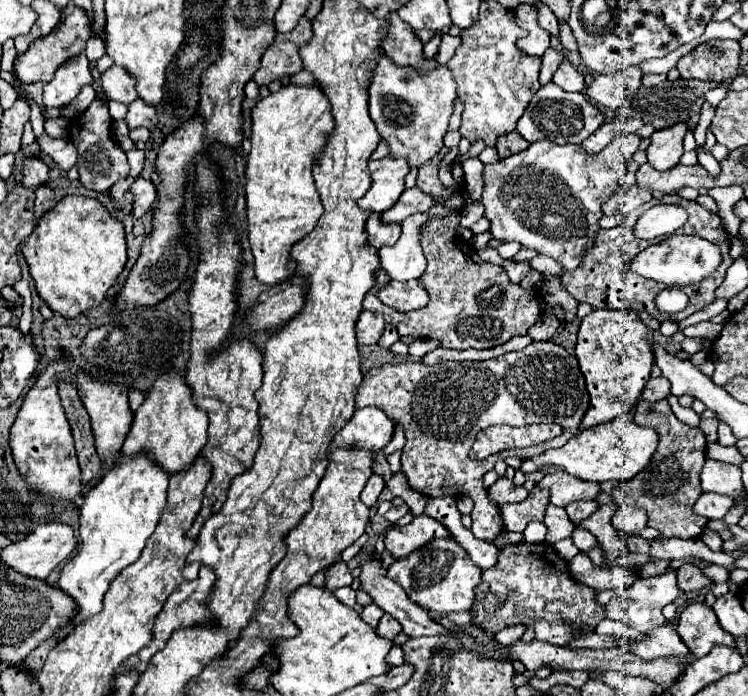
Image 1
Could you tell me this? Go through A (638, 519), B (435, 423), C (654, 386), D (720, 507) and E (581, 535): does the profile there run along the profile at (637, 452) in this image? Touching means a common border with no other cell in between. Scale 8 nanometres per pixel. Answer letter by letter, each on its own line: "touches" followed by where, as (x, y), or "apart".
A: apart
B: touches (552, 447)
C: apart
D: apart
E: apart

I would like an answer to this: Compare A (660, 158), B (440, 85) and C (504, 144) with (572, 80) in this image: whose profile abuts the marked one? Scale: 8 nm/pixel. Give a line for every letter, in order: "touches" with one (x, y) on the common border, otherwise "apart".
A: apart
B: apart
C: apart

